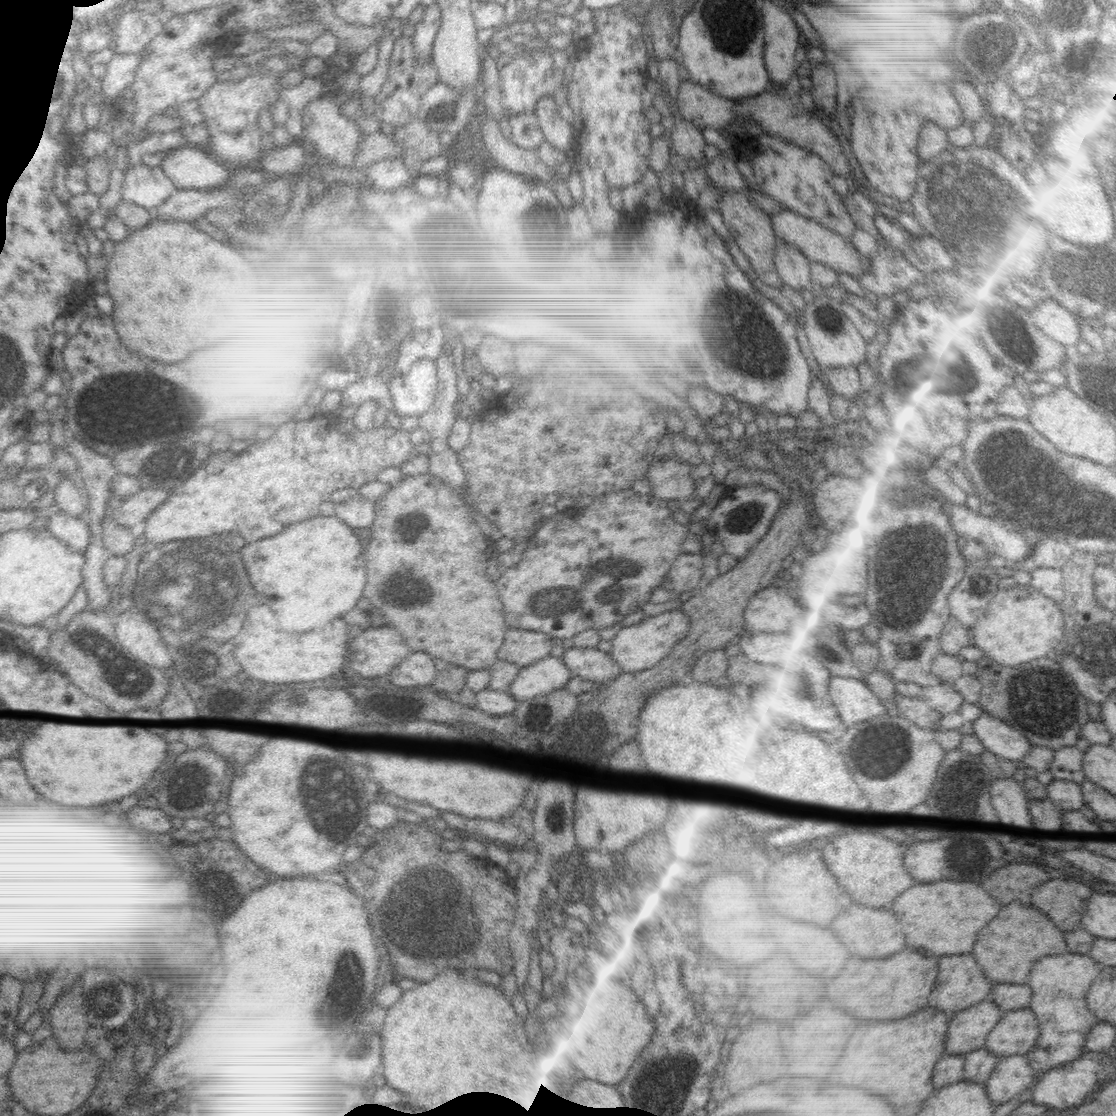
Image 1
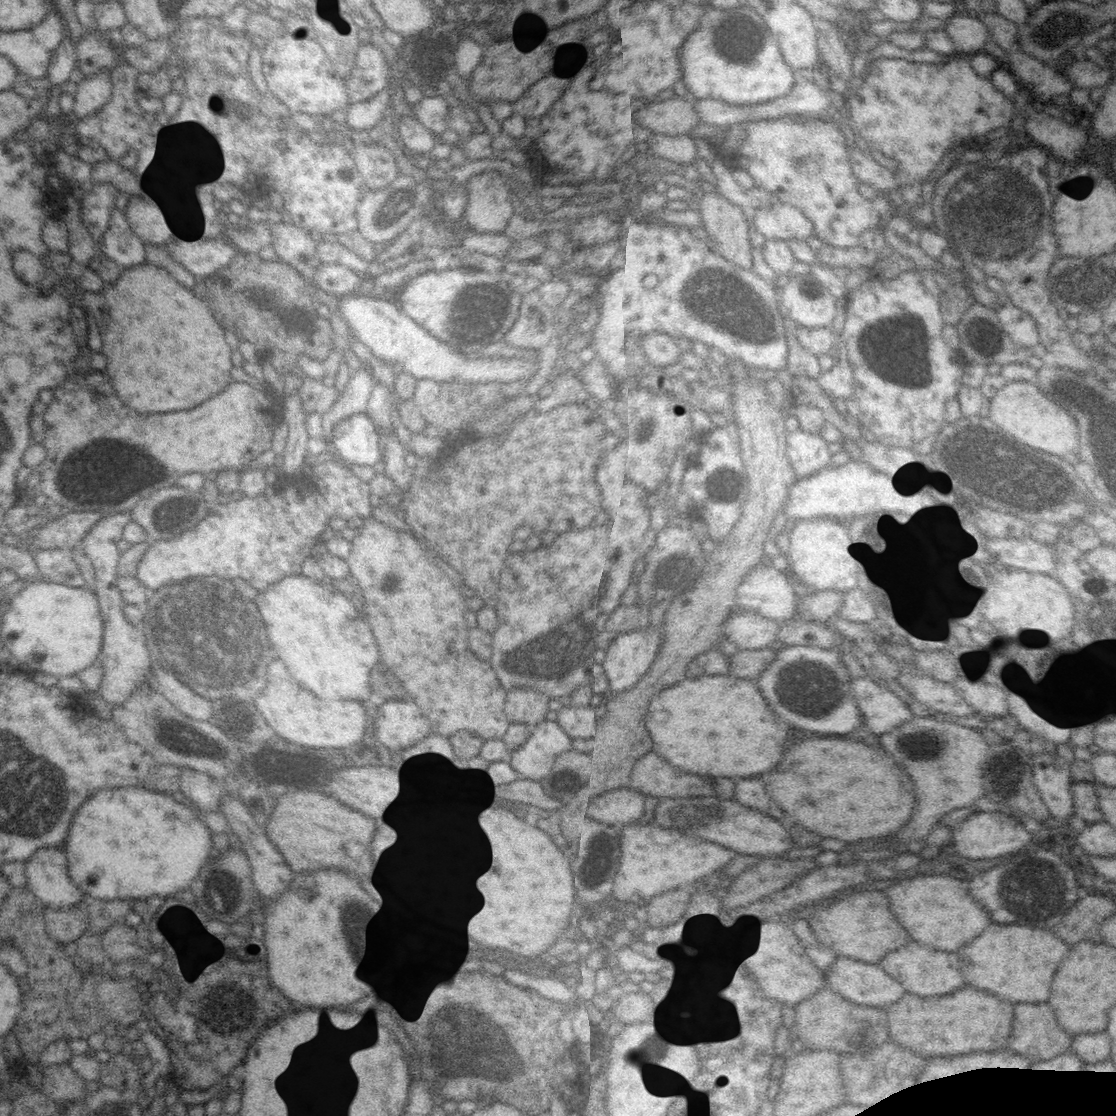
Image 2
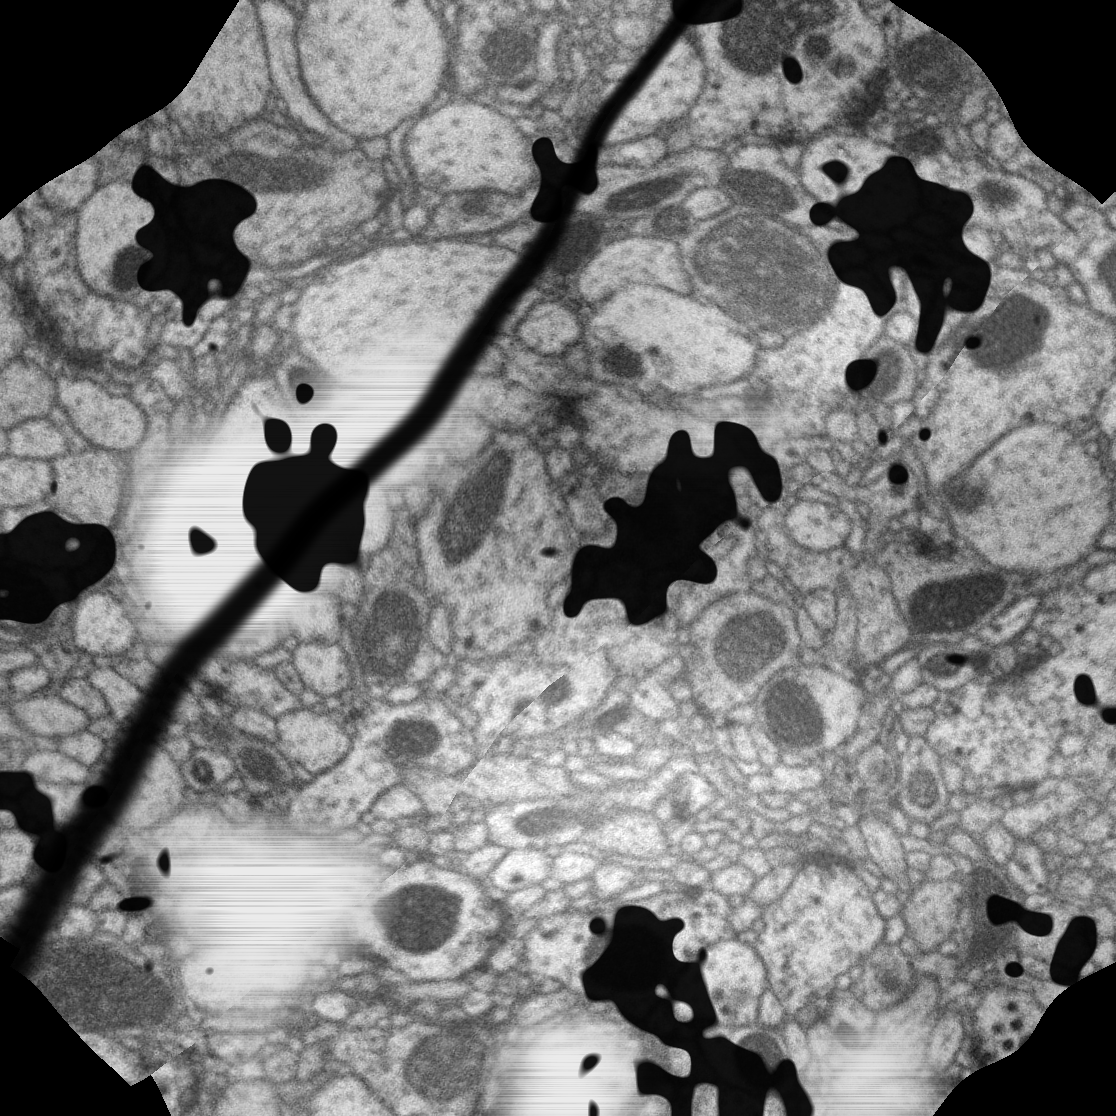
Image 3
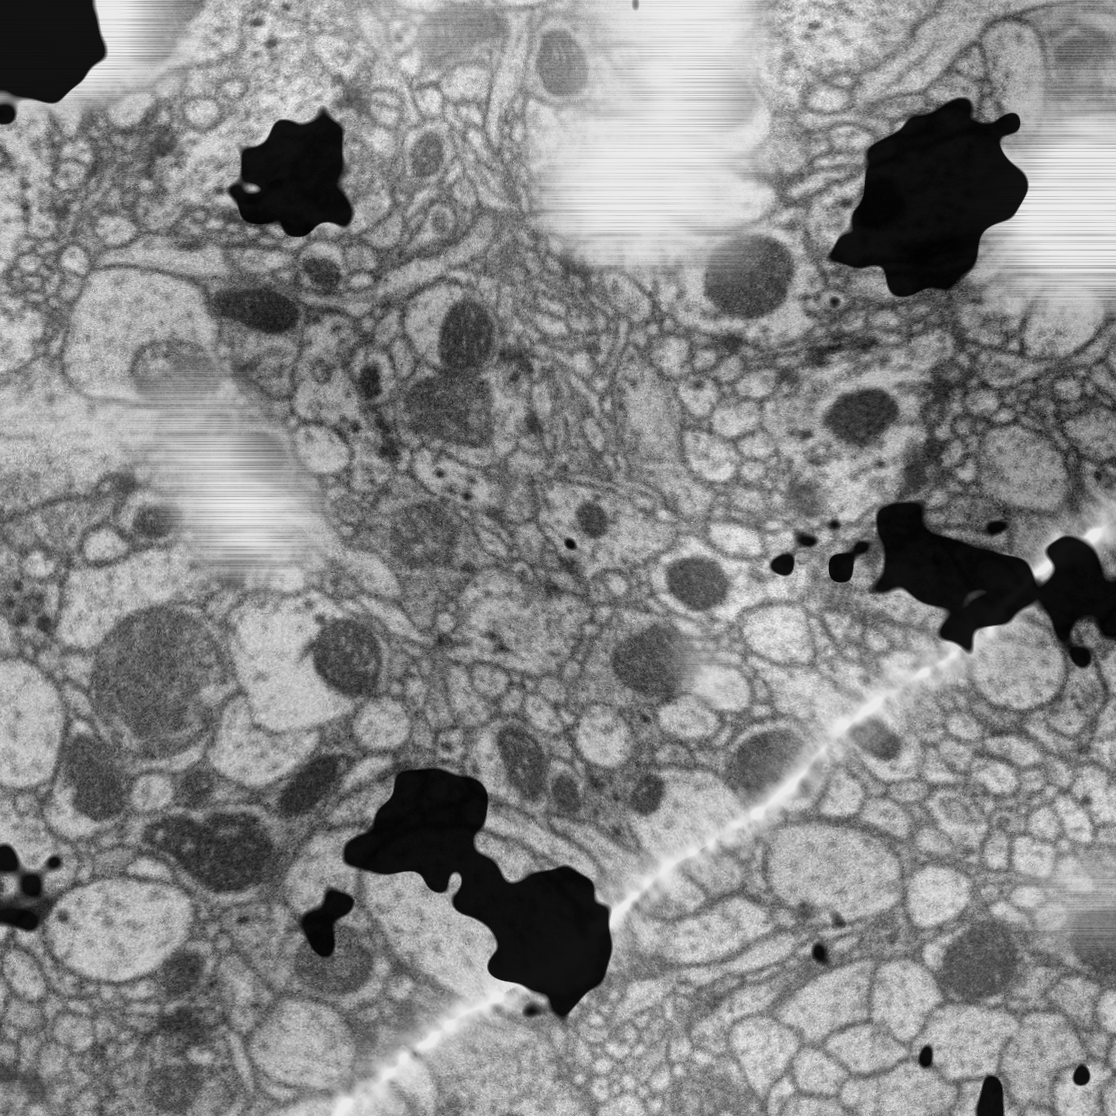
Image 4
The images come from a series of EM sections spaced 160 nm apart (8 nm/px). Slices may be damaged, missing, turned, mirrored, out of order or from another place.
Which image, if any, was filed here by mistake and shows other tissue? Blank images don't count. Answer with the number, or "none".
none

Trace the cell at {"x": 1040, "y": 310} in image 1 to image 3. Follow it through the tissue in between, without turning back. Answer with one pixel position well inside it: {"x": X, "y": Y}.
{"x": 332, "y": 1005}

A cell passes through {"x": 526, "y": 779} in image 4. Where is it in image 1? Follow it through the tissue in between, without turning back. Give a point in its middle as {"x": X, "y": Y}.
{"x": 548, "y": 675}

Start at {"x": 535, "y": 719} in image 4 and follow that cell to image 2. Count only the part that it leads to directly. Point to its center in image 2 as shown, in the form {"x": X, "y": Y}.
{"x": 579, "y": 722}

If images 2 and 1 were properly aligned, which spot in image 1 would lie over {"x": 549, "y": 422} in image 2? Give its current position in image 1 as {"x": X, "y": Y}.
{"x": 607, "y": 397}

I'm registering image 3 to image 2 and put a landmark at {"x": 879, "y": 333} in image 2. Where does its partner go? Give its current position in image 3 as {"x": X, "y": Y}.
{"x": 440, "y": 908}

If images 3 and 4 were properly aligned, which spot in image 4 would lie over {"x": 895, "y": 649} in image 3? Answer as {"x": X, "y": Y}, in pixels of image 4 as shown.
{"x": 337, "y": 309}

